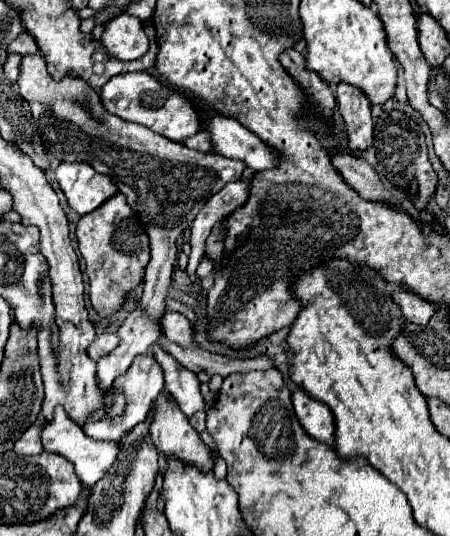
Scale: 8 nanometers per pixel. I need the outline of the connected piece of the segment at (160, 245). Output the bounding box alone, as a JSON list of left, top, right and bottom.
[18,54,246,388]

